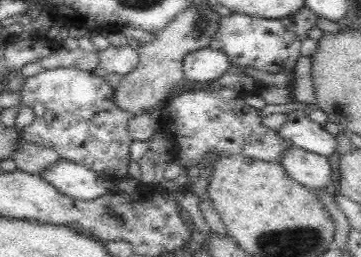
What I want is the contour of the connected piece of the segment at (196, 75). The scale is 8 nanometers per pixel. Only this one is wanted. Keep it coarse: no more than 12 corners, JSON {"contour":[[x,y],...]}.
{"contour":[[209,47],[182,59],[186,82],[215,81],[231,61]]}

